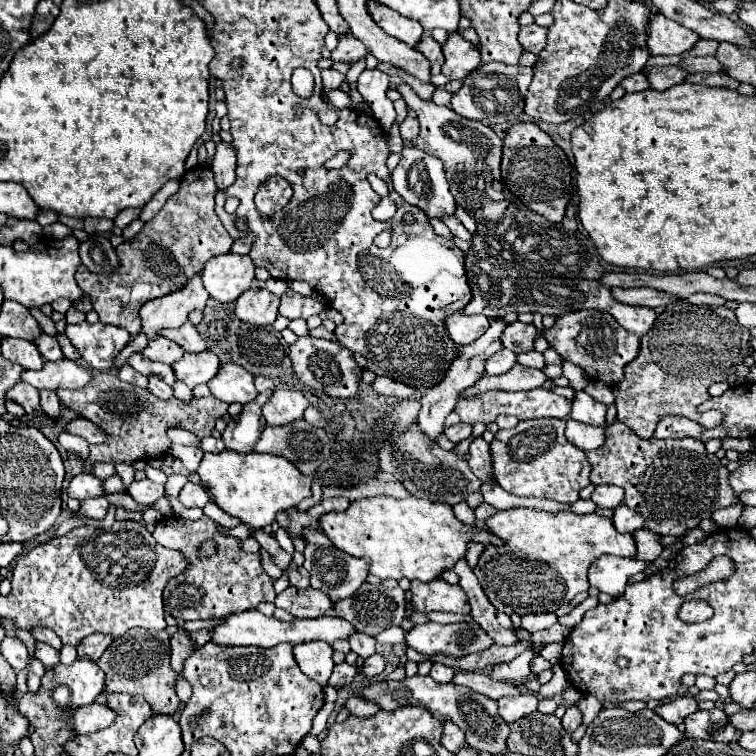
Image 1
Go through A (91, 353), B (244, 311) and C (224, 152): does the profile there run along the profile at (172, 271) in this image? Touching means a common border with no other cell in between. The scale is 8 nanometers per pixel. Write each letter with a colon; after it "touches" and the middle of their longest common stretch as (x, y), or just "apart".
A: touches (115, 325)
B: apart
C: touches (214, 178)

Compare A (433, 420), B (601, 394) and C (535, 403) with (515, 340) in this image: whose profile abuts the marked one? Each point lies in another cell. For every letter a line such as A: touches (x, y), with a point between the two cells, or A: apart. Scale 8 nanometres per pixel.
A: touches (502, 334)
B: apart
C: apart

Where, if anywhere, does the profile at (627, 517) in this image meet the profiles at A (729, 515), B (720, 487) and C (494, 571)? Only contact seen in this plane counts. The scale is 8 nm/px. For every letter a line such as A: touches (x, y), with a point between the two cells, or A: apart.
A: apart
B: touches (636, 512)
C: touches (617, 529)

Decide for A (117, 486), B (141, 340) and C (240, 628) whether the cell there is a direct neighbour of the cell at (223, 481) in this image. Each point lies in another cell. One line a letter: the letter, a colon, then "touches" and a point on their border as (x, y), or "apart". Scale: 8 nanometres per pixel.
A: apart
B: apart
C: apart

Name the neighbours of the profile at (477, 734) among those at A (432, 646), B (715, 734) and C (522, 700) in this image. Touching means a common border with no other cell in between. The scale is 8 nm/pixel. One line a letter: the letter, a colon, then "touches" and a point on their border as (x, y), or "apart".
A: apart
B: apart
C: touches (499, 715)

